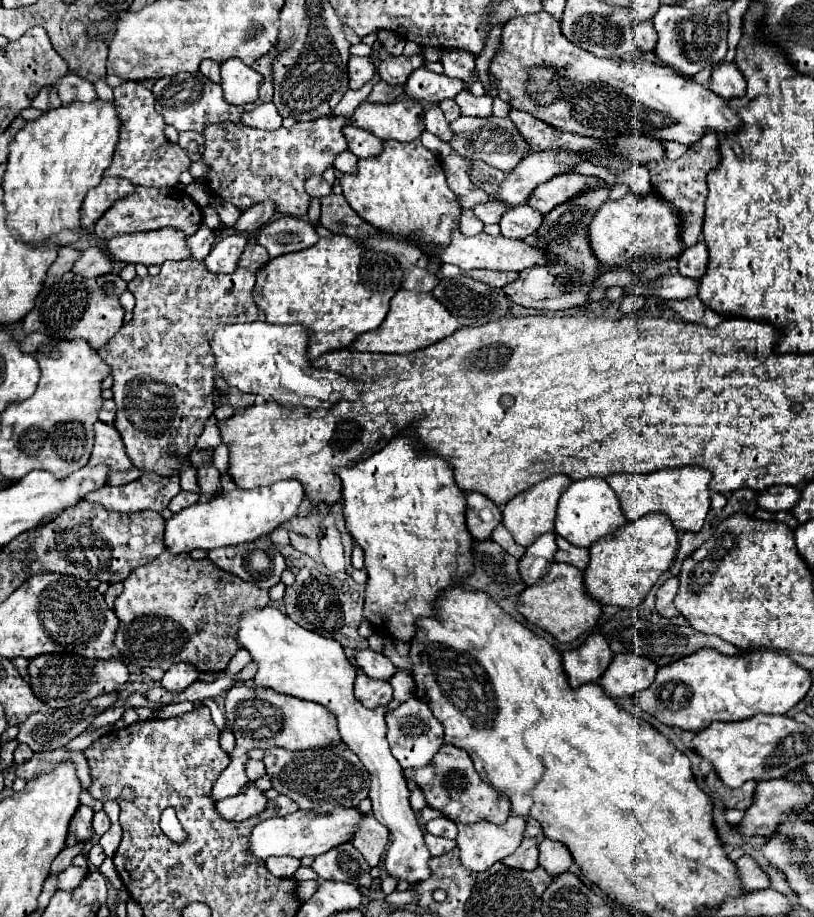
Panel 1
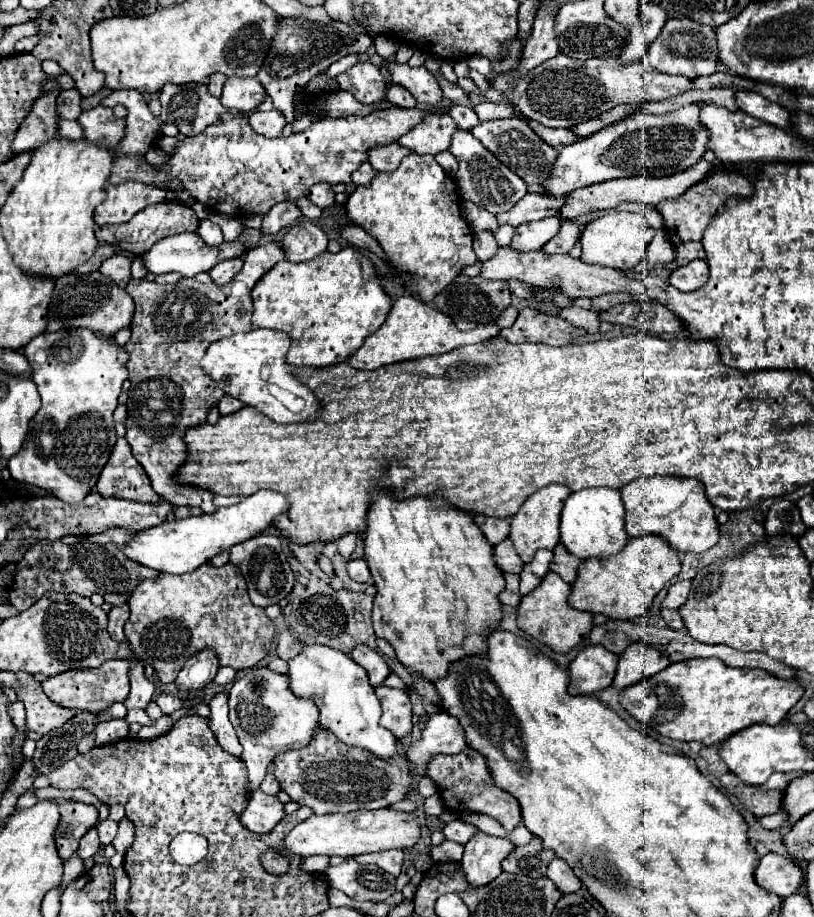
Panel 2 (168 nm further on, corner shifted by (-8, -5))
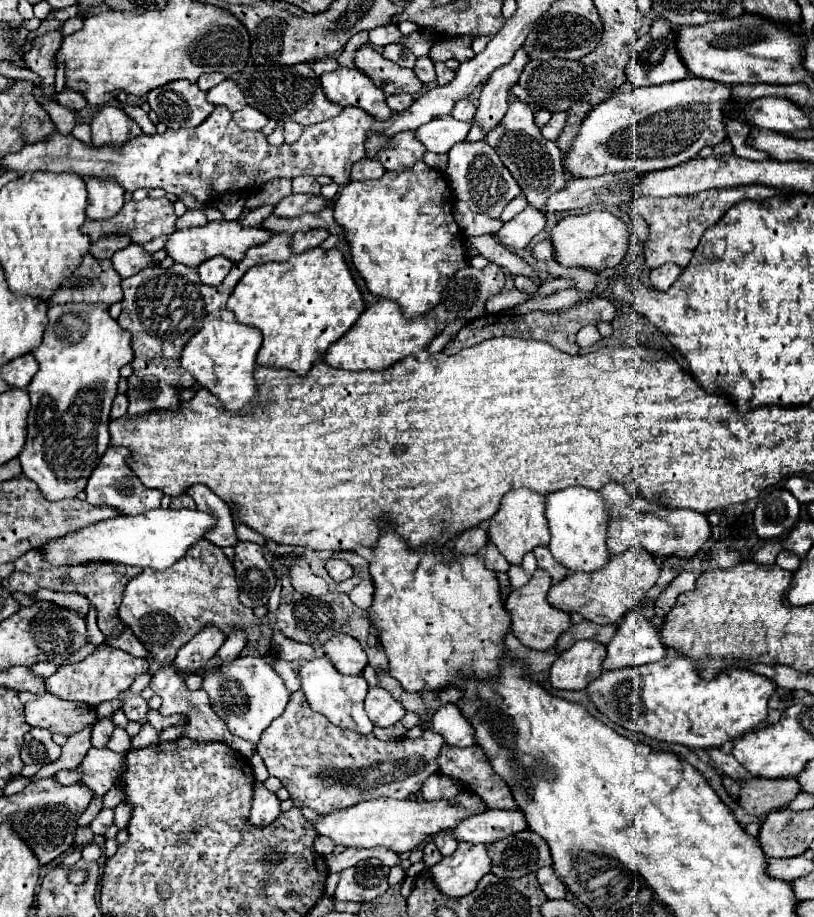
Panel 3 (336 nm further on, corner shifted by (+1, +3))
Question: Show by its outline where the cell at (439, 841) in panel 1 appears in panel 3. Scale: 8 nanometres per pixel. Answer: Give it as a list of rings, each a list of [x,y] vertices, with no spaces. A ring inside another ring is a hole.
[[[440,832],[432,840],[434,840],[436,848],[442,852],[442,856],[450,856],[456,850],[456,846],[458,846],[458,840],[450,832]]]

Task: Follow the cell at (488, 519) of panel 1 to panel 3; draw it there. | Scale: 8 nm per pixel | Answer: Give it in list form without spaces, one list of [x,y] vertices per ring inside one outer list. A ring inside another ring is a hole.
[[[476,526],[476,528],[472,528],[472,530],[462,532],[462,534],[454,540],[452,550],[454,550],[456,554],[476,554],[486,542],[488,542],[486,530],[482,530],[482,528]]]

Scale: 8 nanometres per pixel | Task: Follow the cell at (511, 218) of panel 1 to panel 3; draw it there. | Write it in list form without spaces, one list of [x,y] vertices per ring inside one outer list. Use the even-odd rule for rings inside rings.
[[[526,206],[510,222],[504,222],[504,226],[500,228],[500,232],[496,236],[498,236],[500,244],[504,244],[512,250],[520,250],[520,248],[526,248],[538,232],[542,232],[544,224],[546,224],[544,214]]]

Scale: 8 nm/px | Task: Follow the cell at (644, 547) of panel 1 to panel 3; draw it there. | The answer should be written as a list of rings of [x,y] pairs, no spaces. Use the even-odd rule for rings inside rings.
[[[628,548],[624,554],[612,556],[610,562],[596,572],[576,572],[562,582],[554,584],[548,592],[548,602],[562,612],[578,612],[588,622],[616,624],[626,612],[630,612],[638,602],[646,596],[646,592],[656,584],[660,576],[660,566],[656,564],[656,556],[646,552],[644,548]]]

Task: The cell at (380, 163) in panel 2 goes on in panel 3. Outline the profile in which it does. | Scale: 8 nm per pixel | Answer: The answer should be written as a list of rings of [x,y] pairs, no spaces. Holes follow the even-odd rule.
[[[412,130],[400,132],[392,136],[392,148],[384,148],[378,152],[378,160],[384,164],[386,170],[404,172],[412,168],[412,164],[422,162],[426,154],[424,144],[416,140],[416,134]]]

